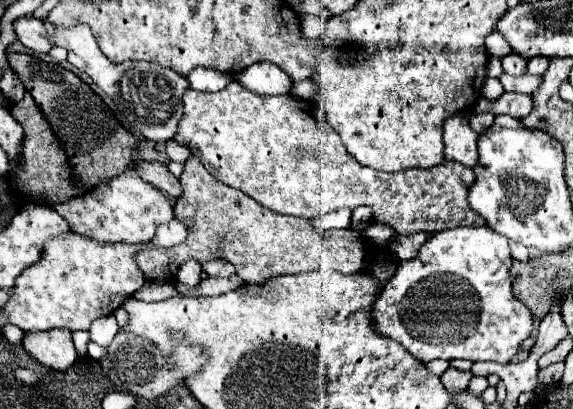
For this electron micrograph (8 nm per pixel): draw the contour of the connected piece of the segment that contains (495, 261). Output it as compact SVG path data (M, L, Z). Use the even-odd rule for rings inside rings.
M466 226L436 232L422 246L418 258L402 262L396 274L384 284L372 308L372 330L382 338L396 340L424 364L436 358L466 358L472 362L492 360L506 364L514 354L518 354L520 342L530 336L534 320L530 310L526 310L526 306L520 304L510 290L510 266L512 256L508 240L504 236L498 236L488 226Z

